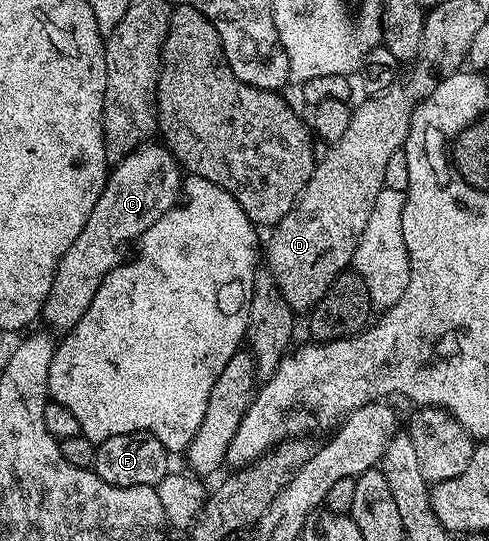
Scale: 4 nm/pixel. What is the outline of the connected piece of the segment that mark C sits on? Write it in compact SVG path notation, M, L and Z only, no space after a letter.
M154 140L147 141L131 154L124 155L119 162L113 163L112 169L107 173L104 188L100 192L100 200L96 200L96 208L92 208L92 216L88 216L84 229L80 231L80 236L76 236L76 244L72 244L72 248L64 252L64 256L58 261L57 268L54 269L54 279L50 282L50 291L46 293L41 317L47 318L56 329L62 330L61 332L69 332L80 320L80 316L84 316L104 276L108 276L108 272L112 272L127 261L132 247L144 231L152 228L156 220L160 220L168 211L179 205L178 193L183 193L184 190L183 171L165 145L155 142Z

